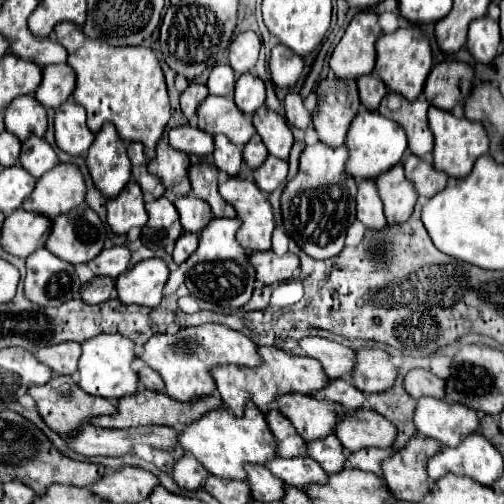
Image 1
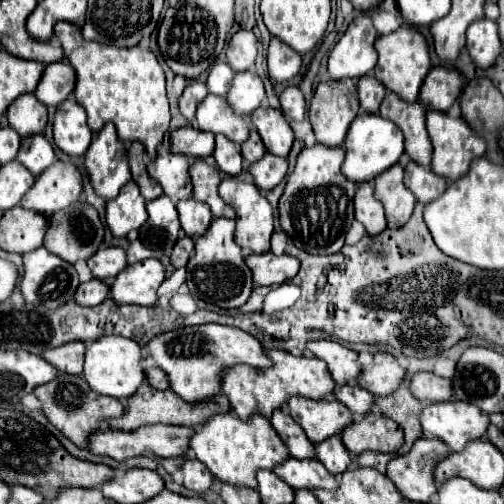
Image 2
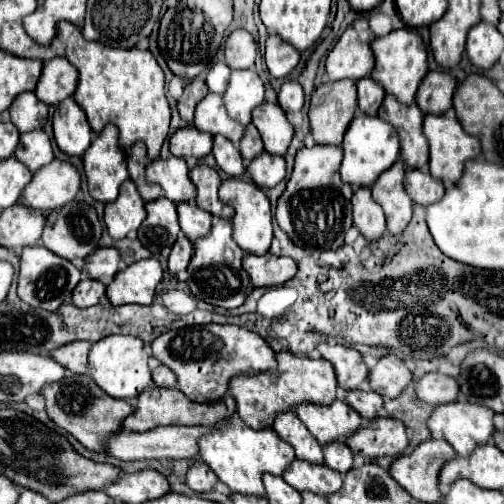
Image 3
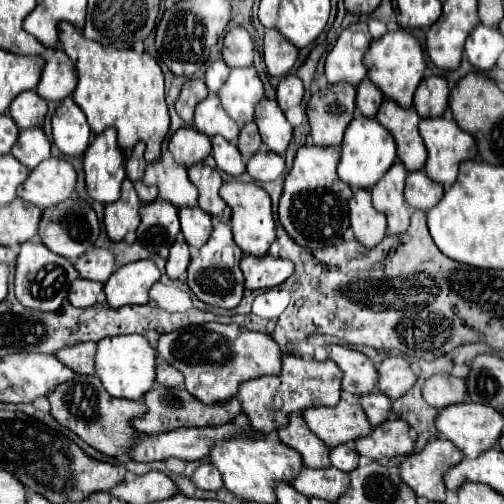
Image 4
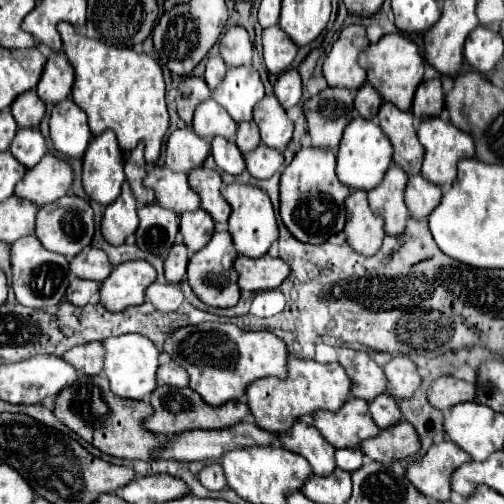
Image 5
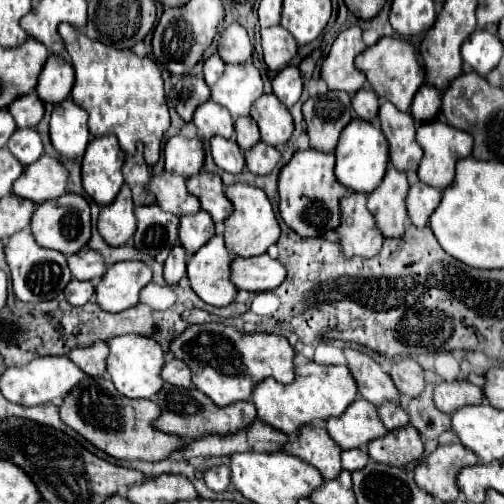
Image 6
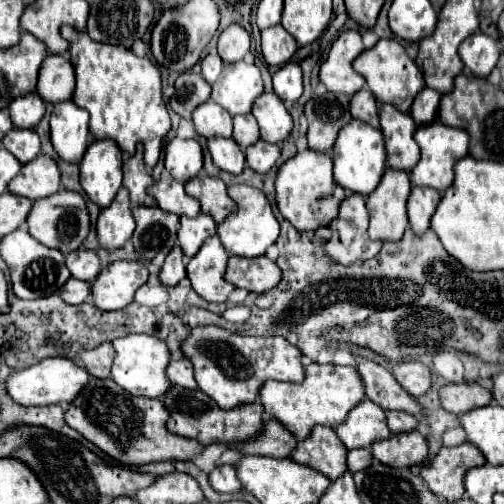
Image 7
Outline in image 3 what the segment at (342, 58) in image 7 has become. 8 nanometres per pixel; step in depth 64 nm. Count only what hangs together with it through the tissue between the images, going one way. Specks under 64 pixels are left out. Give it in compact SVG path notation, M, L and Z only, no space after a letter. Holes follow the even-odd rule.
M366 18L350 24L326 58L328 78L332 82L342 78L358 82L360 78L368 76L374 68L374 56L370 50L372 40L374 34L368 28Z

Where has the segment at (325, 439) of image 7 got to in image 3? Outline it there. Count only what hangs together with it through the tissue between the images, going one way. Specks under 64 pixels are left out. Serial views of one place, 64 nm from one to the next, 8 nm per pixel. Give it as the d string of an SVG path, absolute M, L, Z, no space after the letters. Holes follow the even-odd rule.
M284 412L274 422L276 434L288 442L296 450L298 460L306 460L310 464L324 464L322 444L308 432L308 428L300 422L294 412Z

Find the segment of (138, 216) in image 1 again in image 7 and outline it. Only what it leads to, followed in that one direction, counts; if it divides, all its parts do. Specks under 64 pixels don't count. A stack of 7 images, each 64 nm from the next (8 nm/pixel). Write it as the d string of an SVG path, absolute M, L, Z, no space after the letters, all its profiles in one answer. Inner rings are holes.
M120 188L114 202L108 208L100 210L98 224L96 224L98 244L108 252L114 252L124 246L124 242L132 236L134 228L136 228L136 224L132 218L128 192L124 192L124 188Z

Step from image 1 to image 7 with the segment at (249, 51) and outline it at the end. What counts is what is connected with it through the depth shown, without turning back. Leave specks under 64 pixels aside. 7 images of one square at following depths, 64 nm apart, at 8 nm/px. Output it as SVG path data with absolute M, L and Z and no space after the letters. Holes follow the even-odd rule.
M232 24L218 36L218 54L224 62L238 62L250 50L250 34L240 26Z

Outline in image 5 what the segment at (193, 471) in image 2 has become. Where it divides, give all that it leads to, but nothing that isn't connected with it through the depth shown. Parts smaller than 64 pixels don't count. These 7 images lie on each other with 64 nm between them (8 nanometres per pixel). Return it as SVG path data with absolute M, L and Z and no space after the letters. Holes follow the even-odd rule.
M210 464L206 466L200 474L198 474L200 482L208 488L208 490L222 490L226 486L226 478L224 478L224 470L220 464Z

